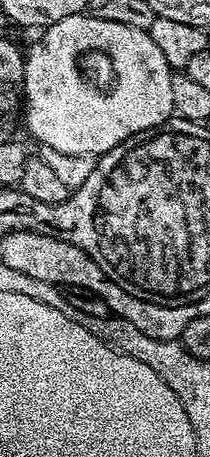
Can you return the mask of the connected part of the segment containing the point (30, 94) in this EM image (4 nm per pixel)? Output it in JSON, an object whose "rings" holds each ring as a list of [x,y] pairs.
{"rings":[[[70,16],[61,18],[53,26],[49,26],[43,36],[28,51],[23,66],[23,95],[25,97],[25,120],[27,128],[35,140],[44,148],[52,148],[61,154],[83,155],[98,158],[104,152],[117,146],[117,138],[109,124],[101,124],[101,84],[103,80],[119,86],[119,120],[129,130],[130,136],[139,132],[131,114],[127,112],[127,86],[141,84],[168,84],[173,69],[161,50],[153,43],[150,31],[125,26],[121,22],[109,22],[96,16]]]}

